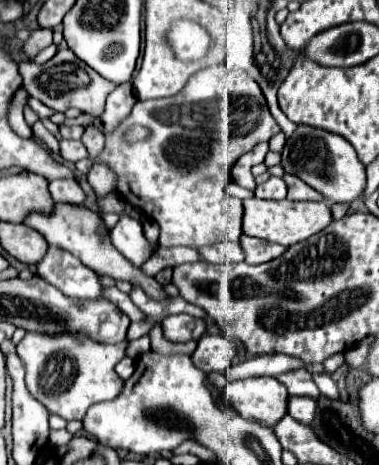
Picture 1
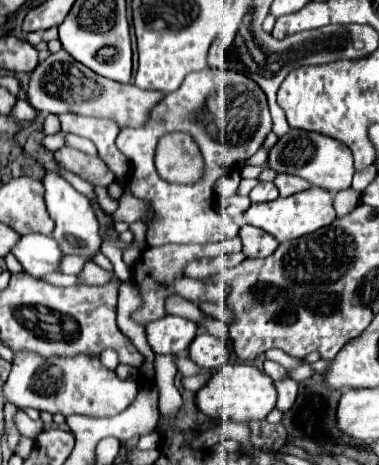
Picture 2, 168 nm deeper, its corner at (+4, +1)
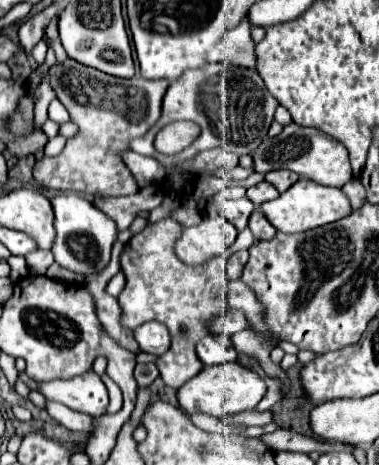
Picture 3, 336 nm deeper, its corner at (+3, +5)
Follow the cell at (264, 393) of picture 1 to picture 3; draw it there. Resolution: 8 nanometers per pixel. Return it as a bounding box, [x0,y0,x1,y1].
[178,362,268,418]

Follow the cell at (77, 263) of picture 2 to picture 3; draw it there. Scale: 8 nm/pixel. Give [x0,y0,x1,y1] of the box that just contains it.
[26,250,52,274]

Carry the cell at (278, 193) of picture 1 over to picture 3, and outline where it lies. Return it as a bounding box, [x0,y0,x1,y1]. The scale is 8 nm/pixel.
[248,182,278,206]

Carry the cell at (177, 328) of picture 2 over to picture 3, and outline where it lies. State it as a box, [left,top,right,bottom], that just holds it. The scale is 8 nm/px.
[134,322,170,356]

